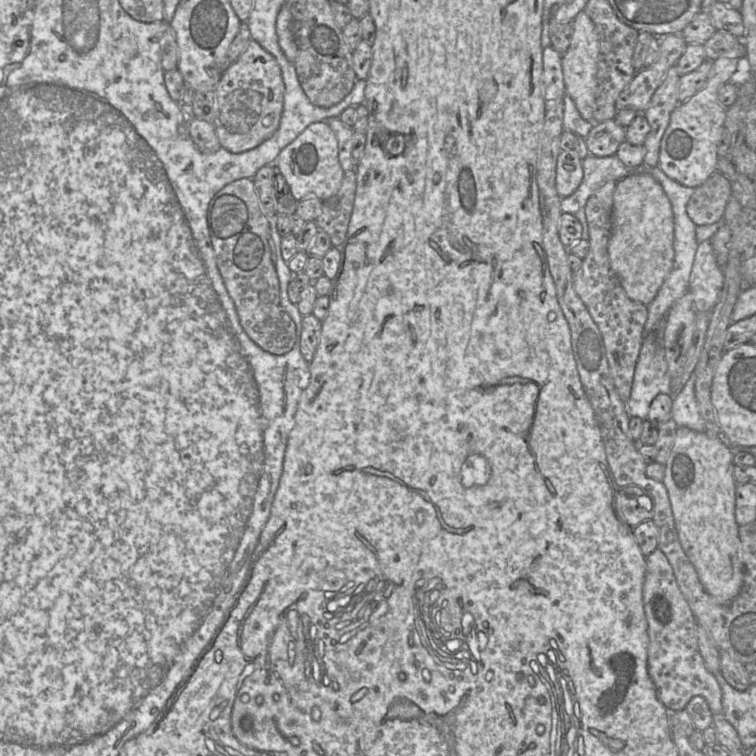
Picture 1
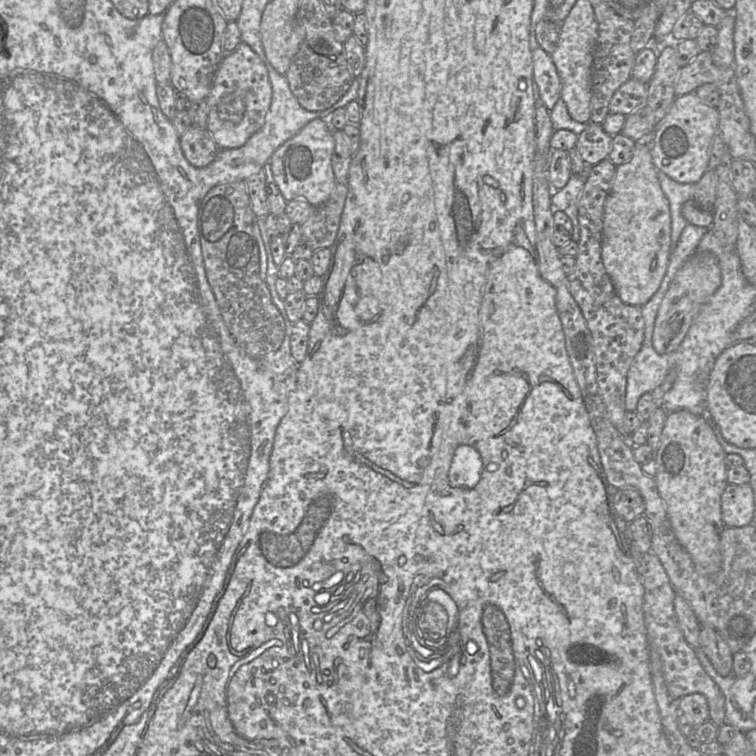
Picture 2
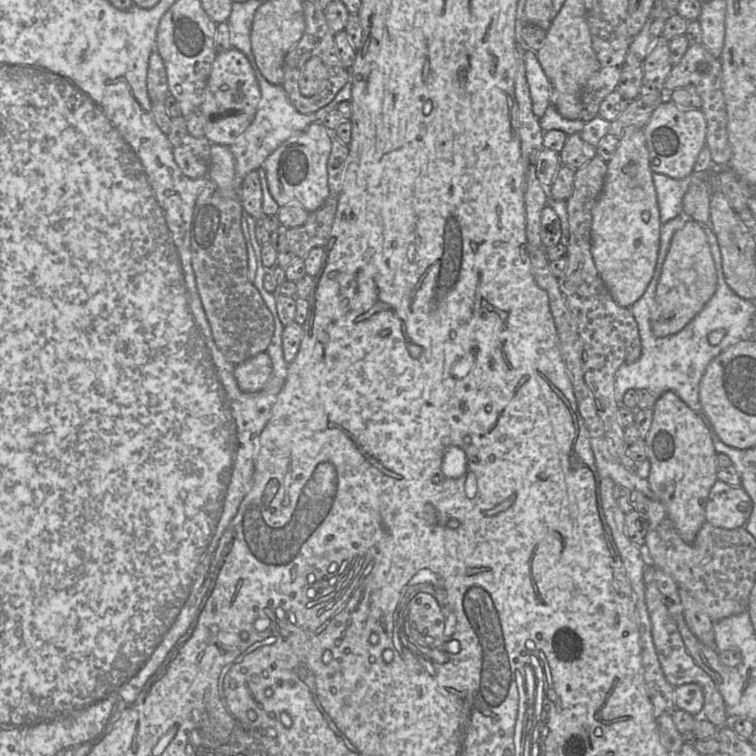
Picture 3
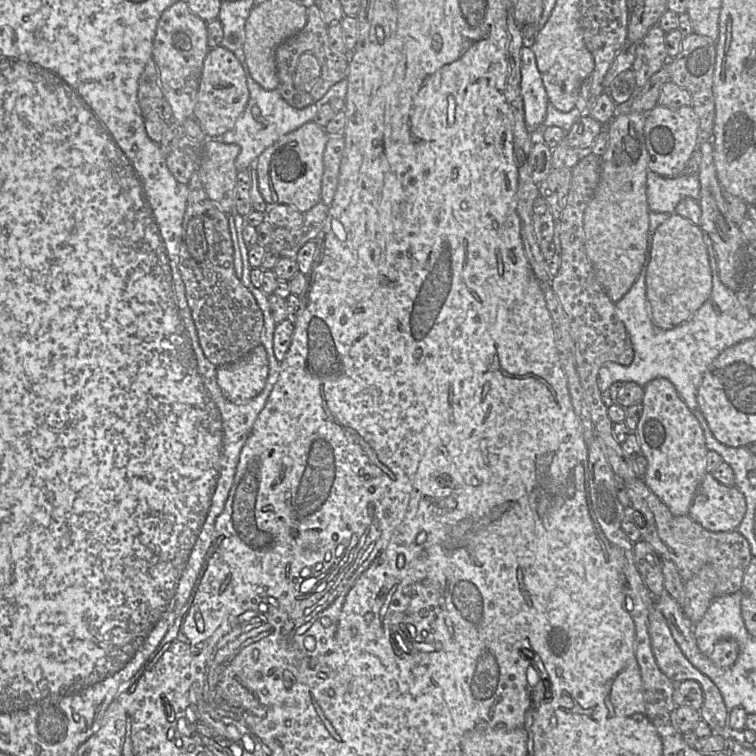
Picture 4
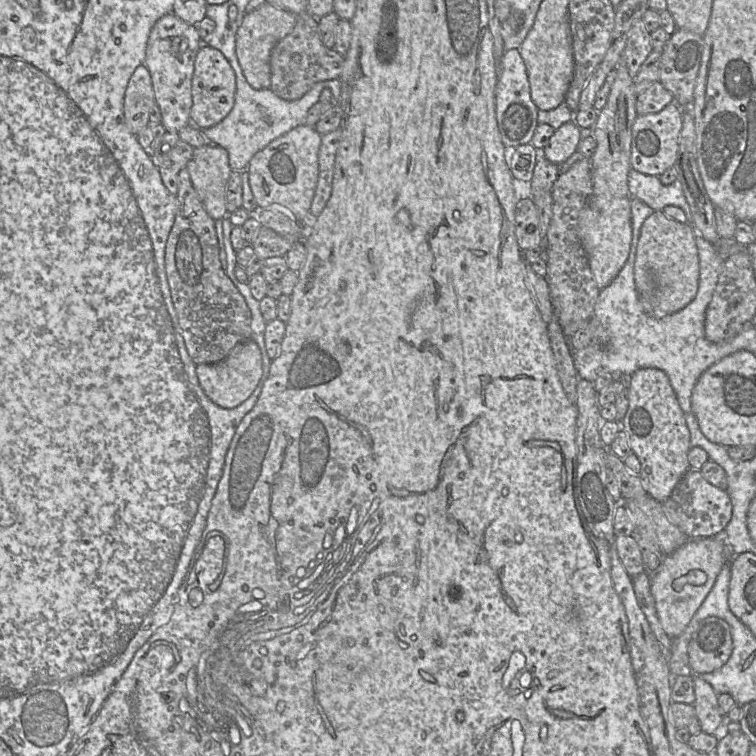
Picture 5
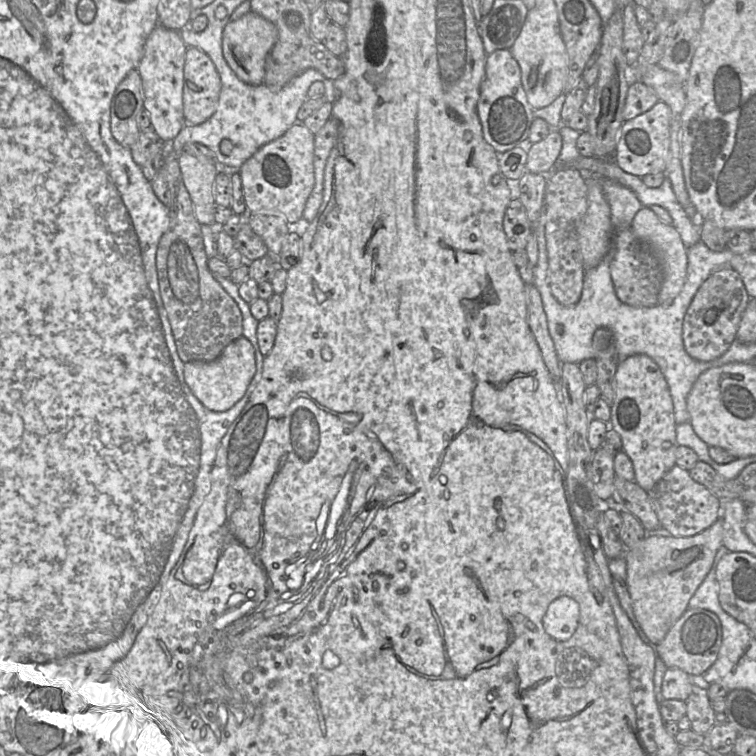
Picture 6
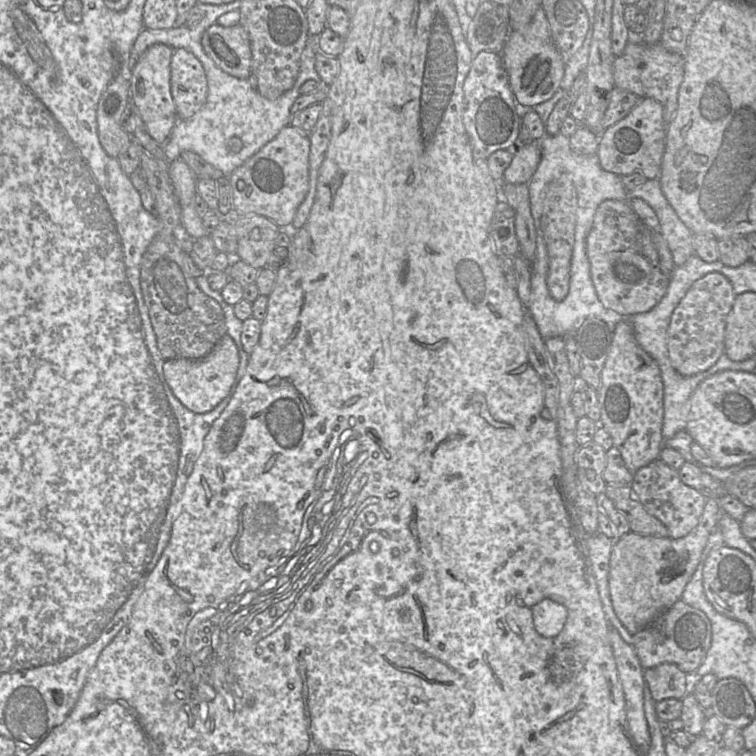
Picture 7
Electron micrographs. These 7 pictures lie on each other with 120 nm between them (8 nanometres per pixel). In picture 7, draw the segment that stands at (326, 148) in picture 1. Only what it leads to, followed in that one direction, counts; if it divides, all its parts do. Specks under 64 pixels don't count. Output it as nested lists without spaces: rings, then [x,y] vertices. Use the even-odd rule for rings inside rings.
[[[291,124],[284,127],[274,139],[229,176],[235,215],[260,215],[272,220],[279,227],[292,227],[297,209],[309,191],[309,135]]]

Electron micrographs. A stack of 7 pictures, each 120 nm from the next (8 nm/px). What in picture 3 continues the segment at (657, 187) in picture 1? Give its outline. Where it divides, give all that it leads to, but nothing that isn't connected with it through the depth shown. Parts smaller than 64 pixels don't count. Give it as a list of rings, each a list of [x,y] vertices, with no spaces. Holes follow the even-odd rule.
[[[627,128],[611,160],[603,190],[593,210],[591,253],[613,300],[630,308],[646,291],[654,275],[662,223],[643,129]]]

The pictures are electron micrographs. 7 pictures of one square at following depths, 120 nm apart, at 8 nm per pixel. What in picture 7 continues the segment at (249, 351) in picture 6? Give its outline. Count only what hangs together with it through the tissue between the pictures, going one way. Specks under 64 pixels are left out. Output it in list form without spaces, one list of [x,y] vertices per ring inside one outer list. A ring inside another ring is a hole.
[[[225,335],[223,336],[219,342],[215,345],[215,347],[213,348],[213,350],[203,359],[172,359],[172,360],[165,360],[165,362],[163,363],[163,377],[164,377],[164,386],[165,384],[170,388],[170,390],[172,391],[173,395],[180,401],[180,403],[182,405],[184,405],[187,409],[189,409],[190,411],[194,412],[194,413],[206,413],[206,412],[210,412],[212,411],[214,408],[216,408],[223,399],[225,399],[231,392],[231,394],[234,393],[235,388],[237,386],[236,382],[236,377],[237,377],[237,373],[238,373],[238,369],[239,369],[239,365],[240,365],[240,355],[239,355],[239,350],[237,345],[235,344],[234,340],[228,336]]]

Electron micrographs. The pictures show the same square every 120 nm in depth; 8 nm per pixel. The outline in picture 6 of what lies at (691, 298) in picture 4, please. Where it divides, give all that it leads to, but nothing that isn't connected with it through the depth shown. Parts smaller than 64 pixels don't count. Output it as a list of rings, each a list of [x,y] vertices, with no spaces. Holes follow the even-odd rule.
[[[642,207],[635,215],[632,230],[636,237],[647,243],[658,255],[662,265],[662,287],[658,295],[657,305],[669,305],[681,292],[686,278],[688,265],[688,249],[683,244],[680,234],[673,225],[664,224],[649,208]]]

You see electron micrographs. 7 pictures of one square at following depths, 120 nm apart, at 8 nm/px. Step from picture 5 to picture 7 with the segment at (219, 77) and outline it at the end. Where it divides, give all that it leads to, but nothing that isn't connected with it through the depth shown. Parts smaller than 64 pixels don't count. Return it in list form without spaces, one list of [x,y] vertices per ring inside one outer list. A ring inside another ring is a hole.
[[[184,48],[174,50],[171,59],[171,93],[179,119],[187,119],[206,103],[208,83],[202,63]]]

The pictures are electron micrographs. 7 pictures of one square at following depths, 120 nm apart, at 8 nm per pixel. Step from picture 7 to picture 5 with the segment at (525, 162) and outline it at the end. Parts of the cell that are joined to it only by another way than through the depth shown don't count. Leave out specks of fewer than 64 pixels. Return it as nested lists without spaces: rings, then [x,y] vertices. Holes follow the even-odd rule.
[[[572,120],[555,130],[549,143],[542,150],[546,159],[555,164],[562,164],[578,151],[582,140],[581,128]]]

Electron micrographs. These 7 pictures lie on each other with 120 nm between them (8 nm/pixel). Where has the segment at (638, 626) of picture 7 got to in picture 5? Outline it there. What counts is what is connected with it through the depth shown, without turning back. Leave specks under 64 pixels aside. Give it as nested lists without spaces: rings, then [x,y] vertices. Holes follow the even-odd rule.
[[[713,536],[699,539],[689,539],[673,553],[666,555],[656,571],[650,574],[650,591],[654,599],[656,613],[662,629],[668,637],[679,637],[694,614],[711,591],[725,560],[725,539]],[[698,569],[706,574],[702,585],[683,584],[680,590],[674,590],[674,581],[687,574],[690,570]]]

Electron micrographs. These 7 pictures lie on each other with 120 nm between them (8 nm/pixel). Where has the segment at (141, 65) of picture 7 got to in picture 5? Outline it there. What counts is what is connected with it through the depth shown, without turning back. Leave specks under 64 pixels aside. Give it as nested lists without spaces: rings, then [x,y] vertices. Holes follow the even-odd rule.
[[[174,13],[160,18],[152,28],[144,65],[150,72],[156,105],[161,111],[161,123],[167,132],[179,133],[185,126],[192,124],[192,77],[196,55],[202,45],[197,25],[188,24]]]

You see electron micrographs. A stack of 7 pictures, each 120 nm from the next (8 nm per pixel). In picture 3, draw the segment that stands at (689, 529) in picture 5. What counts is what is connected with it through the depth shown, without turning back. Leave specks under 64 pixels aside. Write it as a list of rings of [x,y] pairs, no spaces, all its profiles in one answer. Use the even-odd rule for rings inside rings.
[[[719,479],[712,486],[705,508],[706,522],[720,528],[745,526],[753,509],[748,493]]]

